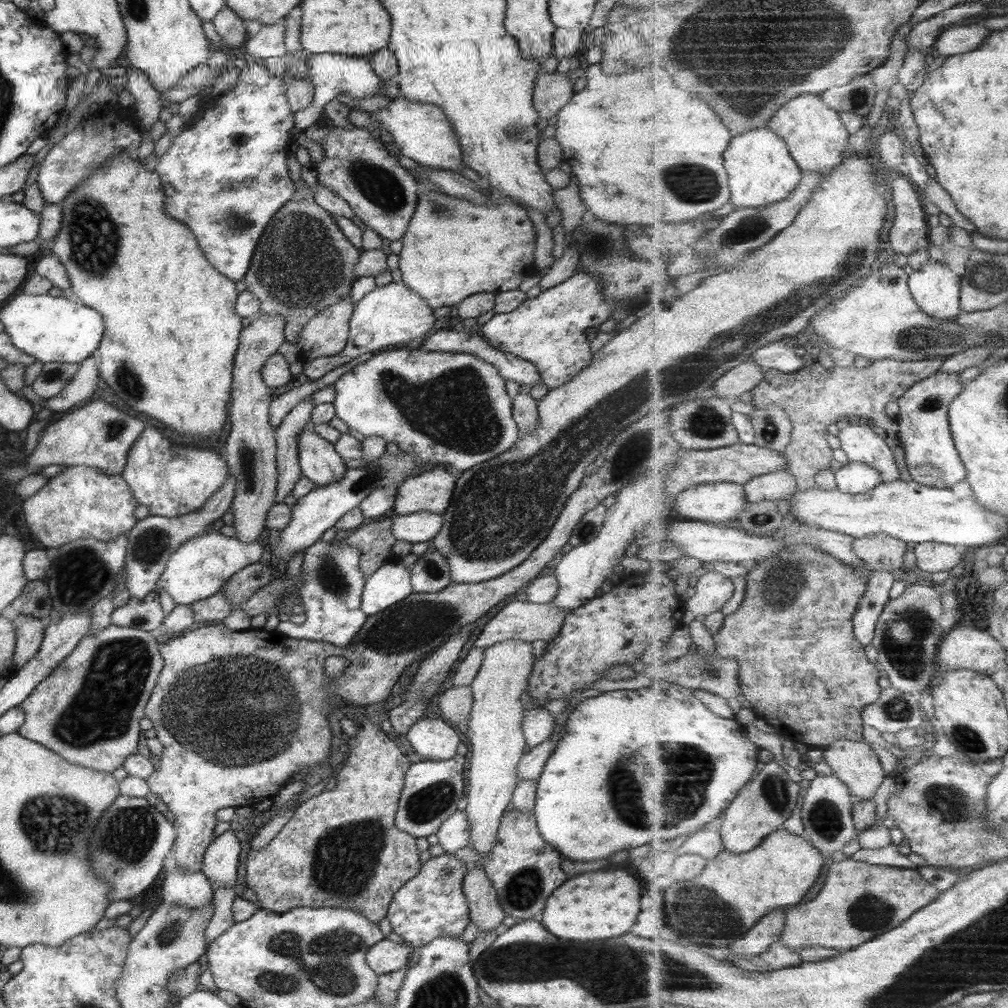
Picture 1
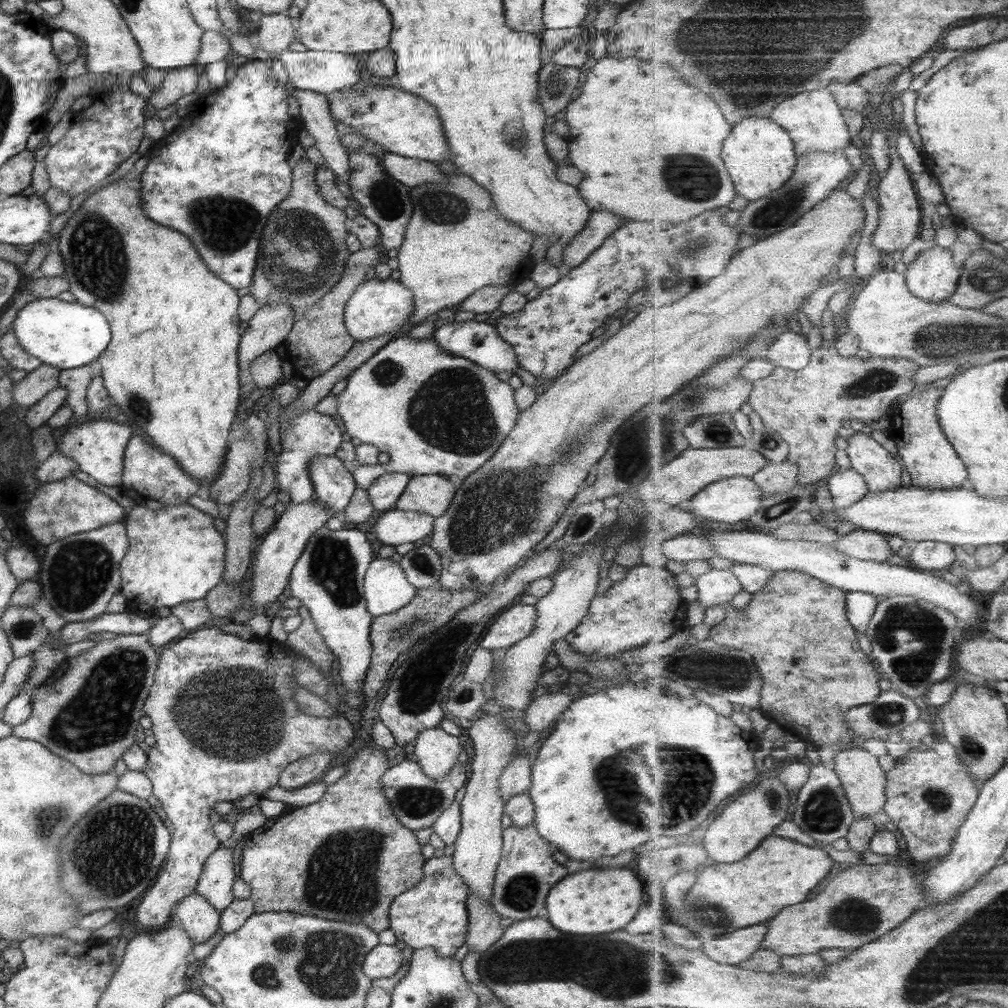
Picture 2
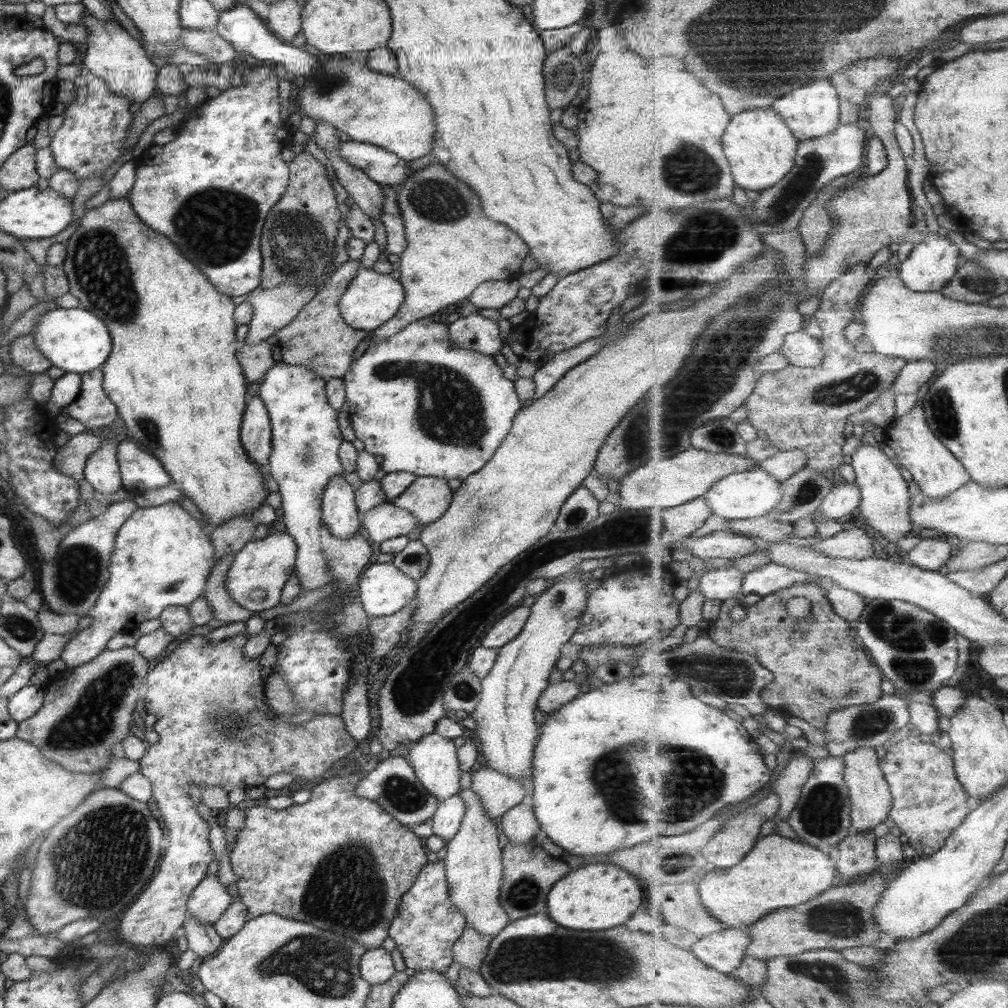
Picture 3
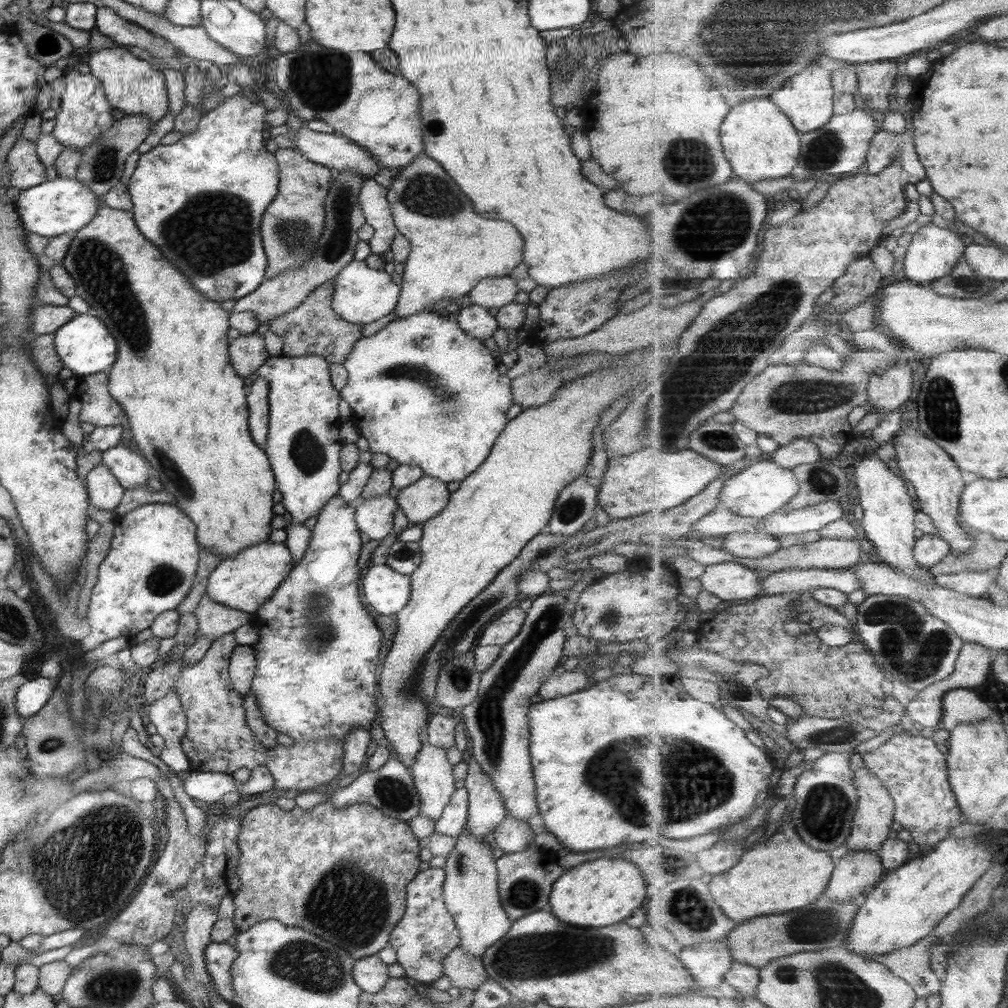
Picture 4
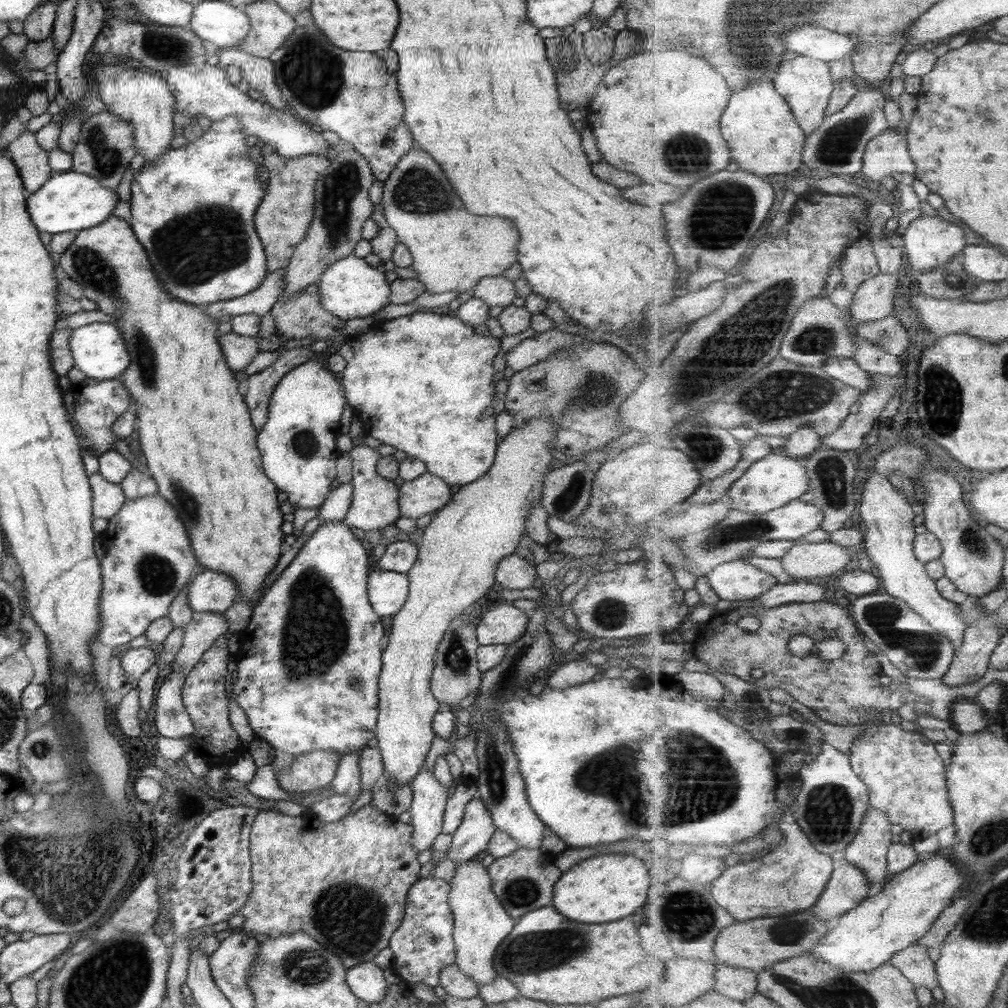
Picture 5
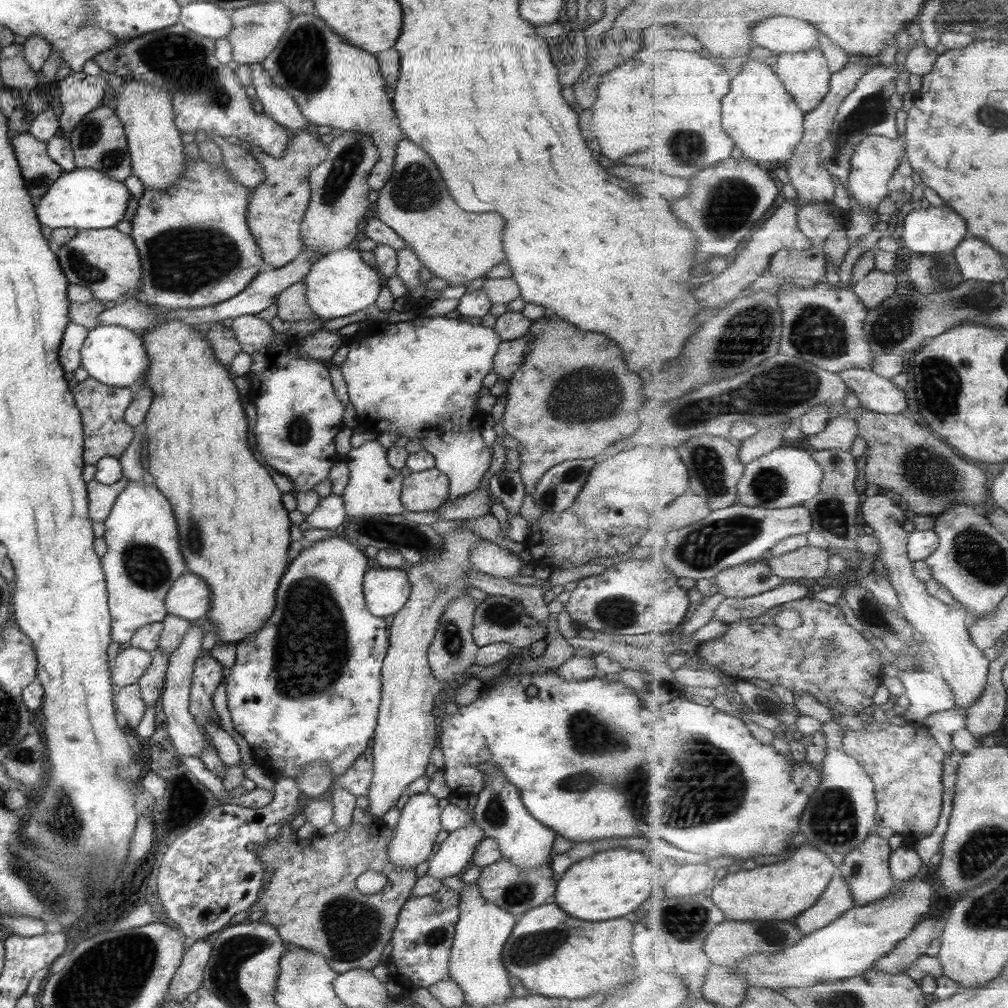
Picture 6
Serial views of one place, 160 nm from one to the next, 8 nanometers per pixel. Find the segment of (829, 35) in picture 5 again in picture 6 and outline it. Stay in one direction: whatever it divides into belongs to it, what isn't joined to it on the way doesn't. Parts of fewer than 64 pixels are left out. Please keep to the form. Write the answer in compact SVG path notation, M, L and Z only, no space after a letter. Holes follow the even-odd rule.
M770 16L753 28L757 46L781 53L803 52L820 46L820 30L806 20L791 16Z

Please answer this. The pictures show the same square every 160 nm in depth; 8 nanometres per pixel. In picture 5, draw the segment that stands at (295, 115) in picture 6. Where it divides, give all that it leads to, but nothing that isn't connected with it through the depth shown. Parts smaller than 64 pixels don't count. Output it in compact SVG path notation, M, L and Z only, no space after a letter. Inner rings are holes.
M237 47L218 48L214 54L218 58L217 67L223 69L224 66L233 64L233 66L240 68L241 76L246 79L250 86L261 92L260 100L269 108L289 112L287 104L283 101L280 90L275 84L274 66L269 59L250 55Z

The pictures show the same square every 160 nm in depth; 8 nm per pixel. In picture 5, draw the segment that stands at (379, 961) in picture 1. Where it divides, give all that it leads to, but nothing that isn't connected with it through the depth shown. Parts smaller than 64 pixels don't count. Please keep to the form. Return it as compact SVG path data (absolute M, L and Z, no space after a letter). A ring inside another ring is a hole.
M372 961L346 969L345 982L358 1000L366 1003L379 1002L385 996L388 985L383 979L383 971Z

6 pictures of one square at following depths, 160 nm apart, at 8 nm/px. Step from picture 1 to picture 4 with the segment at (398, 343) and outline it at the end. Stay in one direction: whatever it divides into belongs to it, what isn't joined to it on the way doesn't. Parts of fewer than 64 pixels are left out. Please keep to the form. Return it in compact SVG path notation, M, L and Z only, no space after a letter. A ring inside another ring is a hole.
M352 260L334 276L333 280L334 293L331 299L331 308L337 318L348 324L363 326L387 316L389 312L394 312L400 286L391 280L388 271L374 270L367 267L365 261Z

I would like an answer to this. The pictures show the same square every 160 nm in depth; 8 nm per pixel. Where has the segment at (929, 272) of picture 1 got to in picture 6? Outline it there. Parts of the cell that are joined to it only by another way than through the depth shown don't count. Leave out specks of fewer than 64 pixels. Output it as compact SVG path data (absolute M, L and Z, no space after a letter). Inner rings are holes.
M945 206L915 207L907 216L903 224L902 241L914 254L934 254L953 252L969 237L967 221L951 208Z

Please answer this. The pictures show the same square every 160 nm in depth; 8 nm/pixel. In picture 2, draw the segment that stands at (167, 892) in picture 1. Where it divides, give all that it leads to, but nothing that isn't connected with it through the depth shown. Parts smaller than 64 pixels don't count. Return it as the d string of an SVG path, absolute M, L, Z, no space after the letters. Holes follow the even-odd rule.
M195 890L175 903L172 919L179 922L192 946L207 940L218 927L220 913Z

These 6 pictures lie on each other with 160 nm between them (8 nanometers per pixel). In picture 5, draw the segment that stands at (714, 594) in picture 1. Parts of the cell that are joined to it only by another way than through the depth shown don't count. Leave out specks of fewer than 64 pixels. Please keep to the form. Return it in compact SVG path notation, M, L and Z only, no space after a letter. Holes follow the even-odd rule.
M739 558L721 563L709 573L708 578L720 599L732 602L757 600L777 584L775 576Z

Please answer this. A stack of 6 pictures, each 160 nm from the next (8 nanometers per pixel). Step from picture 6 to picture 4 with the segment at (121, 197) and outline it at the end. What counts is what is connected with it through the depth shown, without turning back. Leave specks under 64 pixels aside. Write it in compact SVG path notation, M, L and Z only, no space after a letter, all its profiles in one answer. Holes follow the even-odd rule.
M56 177L37 186L23 189L14 200L14 211L22 228L48 240L60 235L74 234L92 219L97 210L97 196L74 179Z

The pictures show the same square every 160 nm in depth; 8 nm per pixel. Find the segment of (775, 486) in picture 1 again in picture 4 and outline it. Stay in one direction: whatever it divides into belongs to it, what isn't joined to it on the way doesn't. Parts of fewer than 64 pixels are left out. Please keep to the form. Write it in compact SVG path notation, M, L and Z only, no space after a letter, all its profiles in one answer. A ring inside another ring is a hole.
M797 438L787 446L779 446L773 451L769 459L783 466L783 468L794 469L796 466L805 463L815 463L822 458L819 447L810 440Z

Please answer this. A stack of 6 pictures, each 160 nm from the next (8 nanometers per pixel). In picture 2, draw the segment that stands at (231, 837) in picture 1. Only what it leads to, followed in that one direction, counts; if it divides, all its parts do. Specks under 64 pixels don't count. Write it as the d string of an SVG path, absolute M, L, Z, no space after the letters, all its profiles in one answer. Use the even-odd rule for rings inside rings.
M220 844L205 860L194 888L197 894L204 896L219 912L234 899L231 893L231 884L235 880L232 860L232 849Z

